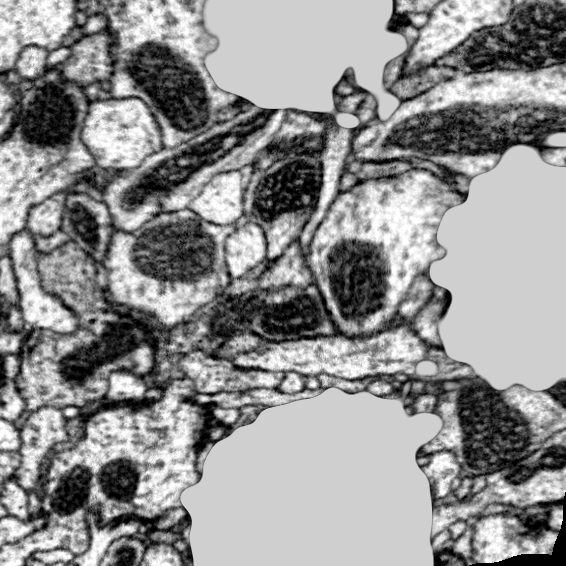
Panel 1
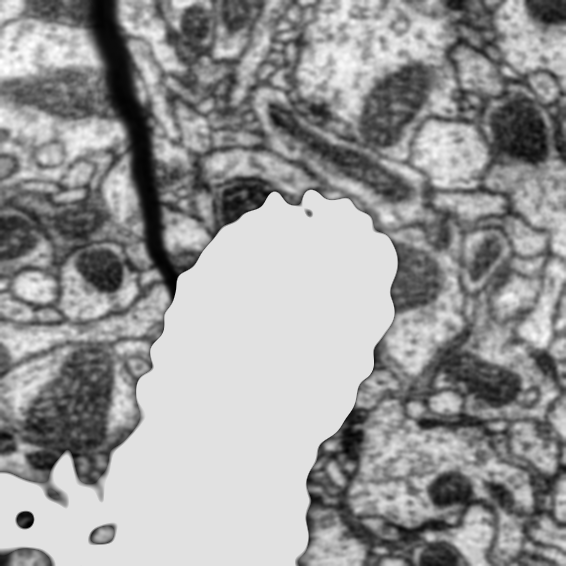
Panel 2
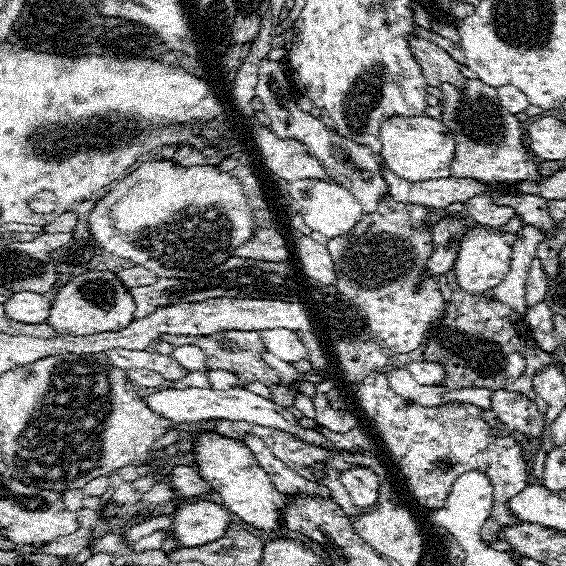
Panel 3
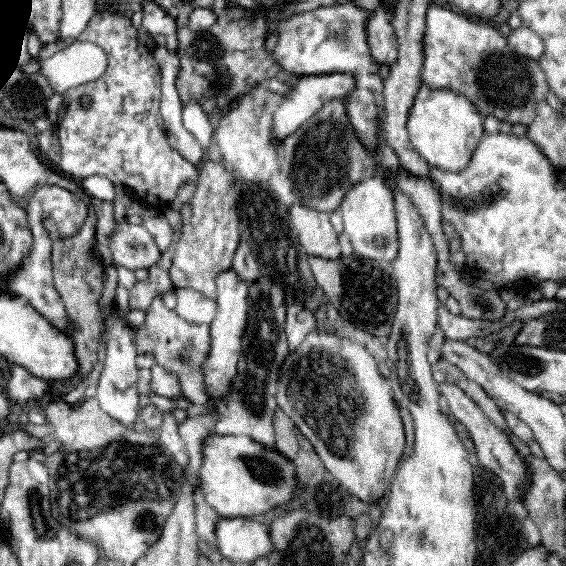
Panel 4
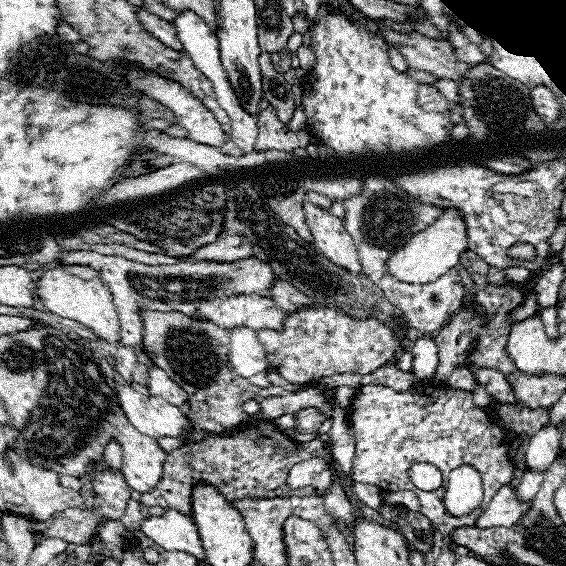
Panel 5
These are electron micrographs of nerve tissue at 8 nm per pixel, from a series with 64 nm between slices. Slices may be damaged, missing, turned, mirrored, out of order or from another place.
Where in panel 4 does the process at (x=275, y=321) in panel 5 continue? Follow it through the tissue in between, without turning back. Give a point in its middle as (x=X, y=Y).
(x=226, y=328)

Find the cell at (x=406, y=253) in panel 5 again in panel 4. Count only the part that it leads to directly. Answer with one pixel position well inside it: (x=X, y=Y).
(x=308, y=97)

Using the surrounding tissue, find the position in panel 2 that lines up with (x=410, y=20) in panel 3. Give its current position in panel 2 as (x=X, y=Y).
(x=443, y=26)

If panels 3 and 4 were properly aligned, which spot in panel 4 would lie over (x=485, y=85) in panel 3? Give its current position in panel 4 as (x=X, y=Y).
(x=540, y=74)

